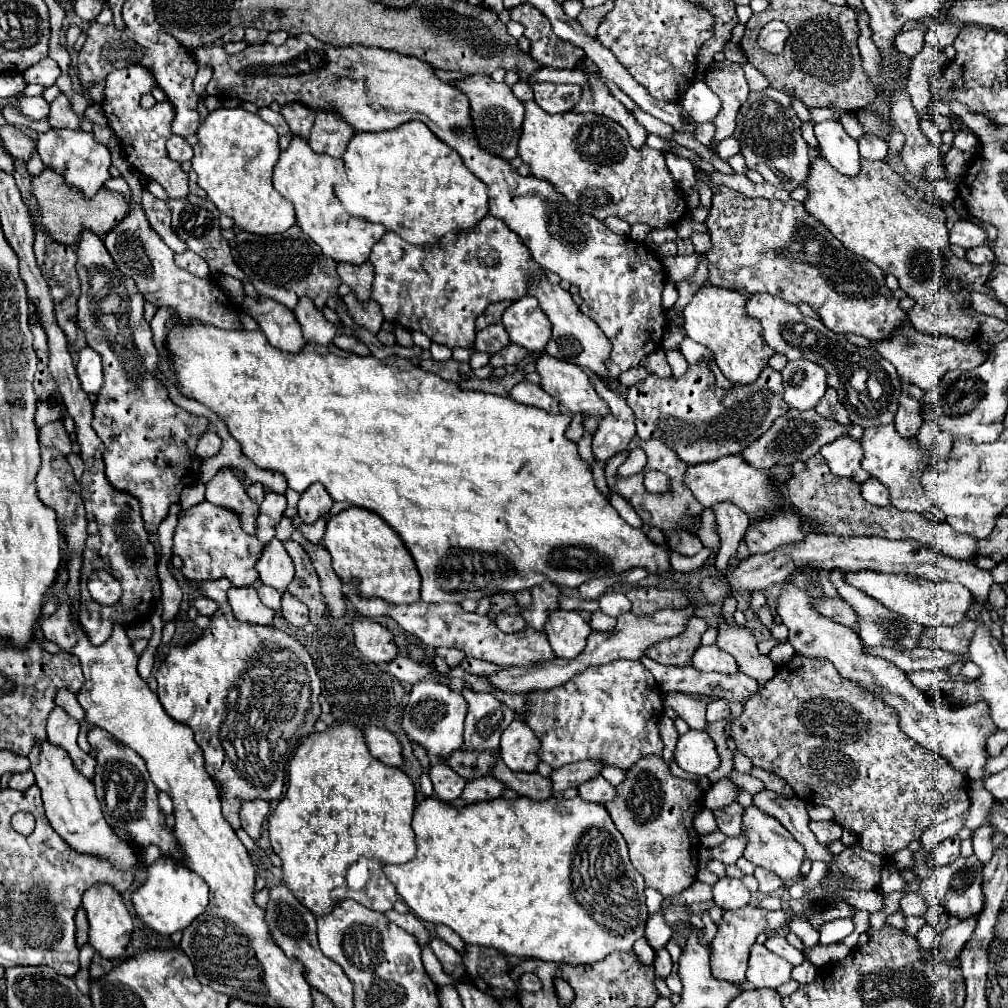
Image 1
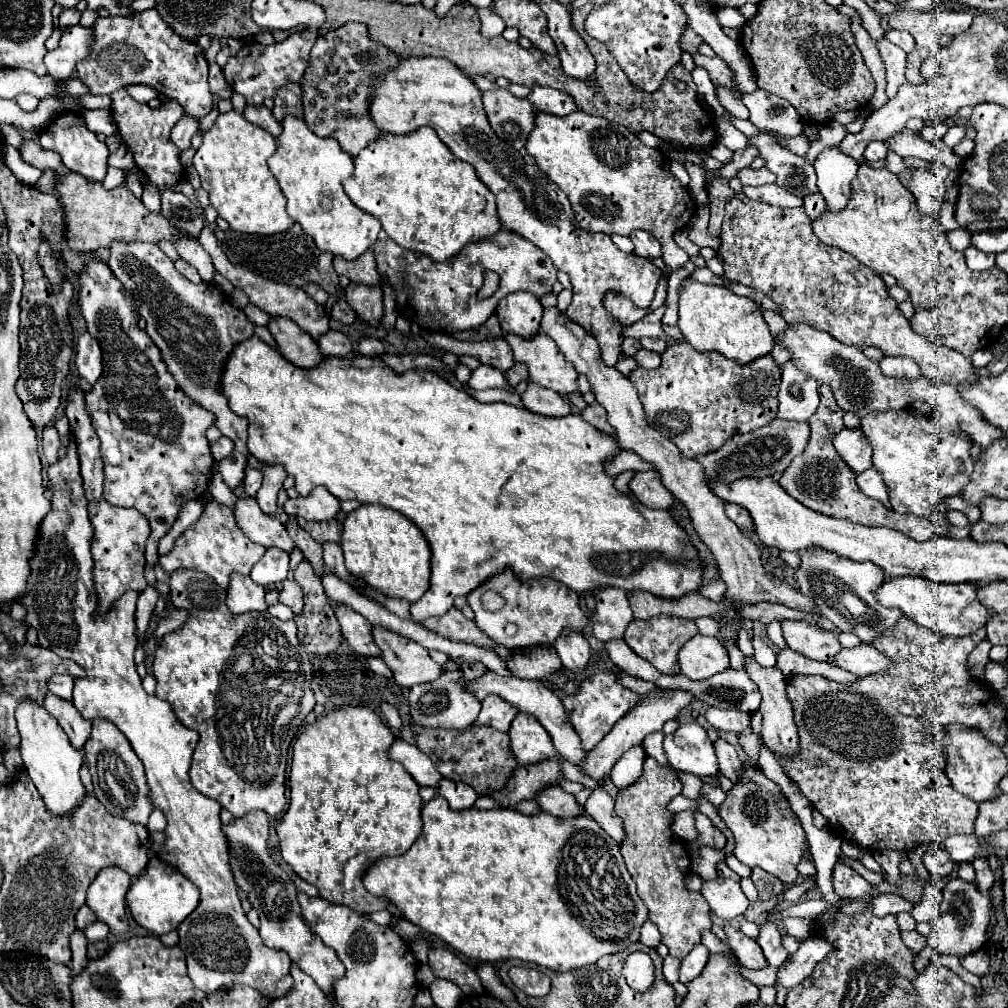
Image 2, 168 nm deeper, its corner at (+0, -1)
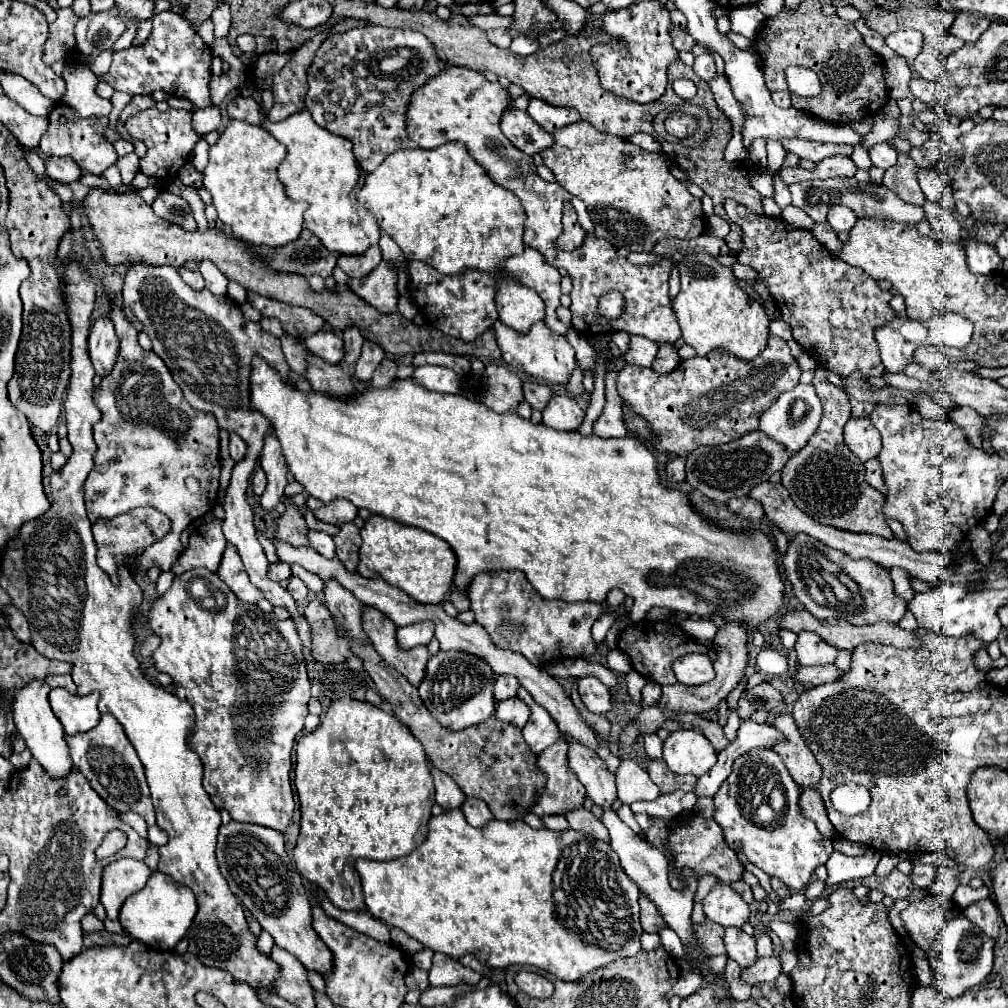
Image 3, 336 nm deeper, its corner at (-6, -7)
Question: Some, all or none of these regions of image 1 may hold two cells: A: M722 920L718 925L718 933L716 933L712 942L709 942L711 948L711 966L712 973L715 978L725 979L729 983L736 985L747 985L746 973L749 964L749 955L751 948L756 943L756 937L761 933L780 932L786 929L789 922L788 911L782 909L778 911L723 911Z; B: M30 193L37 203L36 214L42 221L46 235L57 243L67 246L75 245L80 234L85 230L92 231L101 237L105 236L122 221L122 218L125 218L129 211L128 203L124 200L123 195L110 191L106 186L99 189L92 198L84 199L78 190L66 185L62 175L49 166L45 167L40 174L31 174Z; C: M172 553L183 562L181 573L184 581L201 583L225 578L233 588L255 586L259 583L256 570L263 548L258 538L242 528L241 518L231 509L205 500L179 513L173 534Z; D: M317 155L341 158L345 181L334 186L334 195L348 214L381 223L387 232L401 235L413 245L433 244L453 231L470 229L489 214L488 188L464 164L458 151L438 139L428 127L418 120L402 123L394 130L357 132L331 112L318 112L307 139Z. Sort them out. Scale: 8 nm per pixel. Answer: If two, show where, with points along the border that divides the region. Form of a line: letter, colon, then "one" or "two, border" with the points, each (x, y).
A: one
B: one
C: one
D: two, border (356, 131), (345, 145), (340, 155), (341, 157)

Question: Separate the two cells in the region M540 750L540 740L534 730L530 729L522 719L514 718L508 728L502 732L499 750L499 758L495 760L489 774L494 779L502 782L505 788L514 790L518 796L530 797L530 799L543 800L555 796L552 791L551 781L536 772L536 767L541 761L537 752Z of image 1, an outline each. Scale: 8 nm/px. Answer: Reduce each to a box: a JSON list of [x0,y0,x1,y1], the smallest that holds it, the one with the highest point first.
[[496,717,541,773],[489,758,555,800]]

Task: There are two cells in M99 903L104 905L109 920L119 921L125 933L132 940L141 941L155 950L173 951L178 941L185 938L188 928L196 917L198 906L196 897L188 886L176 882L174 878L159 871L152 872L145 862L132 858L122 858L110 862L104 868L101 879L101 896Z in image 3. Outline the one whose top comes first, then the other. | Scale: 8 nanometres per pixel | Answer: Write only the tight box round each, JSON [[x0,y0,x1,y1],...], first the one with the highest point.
[[99,858,152,921],[119,871,197,951]]

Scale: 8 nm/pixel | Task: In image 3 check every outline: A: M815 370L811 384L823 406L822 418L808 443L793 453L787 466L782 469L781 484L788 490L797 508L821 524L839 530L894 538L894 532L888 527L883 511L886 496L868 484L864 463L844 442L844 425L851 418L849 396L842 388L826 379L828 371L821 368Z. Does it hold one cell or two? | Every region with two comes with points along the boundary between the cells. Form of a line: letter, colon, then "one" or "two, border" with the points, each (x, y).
A: one

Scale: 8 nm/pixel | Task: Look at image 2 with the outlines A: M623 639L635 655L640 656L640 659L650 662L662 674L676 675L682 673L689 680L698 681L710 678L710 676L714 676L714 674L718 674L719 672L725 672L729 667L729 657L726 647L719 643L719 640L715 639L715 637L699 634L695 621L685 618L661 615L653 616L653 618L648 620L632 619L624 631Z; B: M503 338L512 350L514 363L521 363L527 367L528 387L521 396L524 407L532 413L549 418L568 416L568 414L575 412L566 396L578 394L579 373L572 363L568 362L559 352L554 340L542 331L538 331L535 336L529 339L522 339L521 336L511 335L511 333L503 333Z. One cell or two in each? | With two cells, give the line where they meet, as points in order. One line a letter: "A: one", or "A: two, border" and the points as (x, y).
A: two, border (698, 632), (677, 652), (676, 660), (680, 672)
B: two, border (528, 382), (533, 381), (543, 387), (558, 391), (565, 396)

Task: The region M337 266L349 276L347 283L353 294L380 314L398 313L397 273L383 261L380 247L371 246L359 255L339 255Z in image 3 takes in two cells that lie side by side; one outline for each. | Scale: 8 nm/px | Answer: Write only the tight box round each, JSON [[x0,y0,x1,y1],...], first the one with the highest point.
[[337,246,383,279],[348,261,399,314]]

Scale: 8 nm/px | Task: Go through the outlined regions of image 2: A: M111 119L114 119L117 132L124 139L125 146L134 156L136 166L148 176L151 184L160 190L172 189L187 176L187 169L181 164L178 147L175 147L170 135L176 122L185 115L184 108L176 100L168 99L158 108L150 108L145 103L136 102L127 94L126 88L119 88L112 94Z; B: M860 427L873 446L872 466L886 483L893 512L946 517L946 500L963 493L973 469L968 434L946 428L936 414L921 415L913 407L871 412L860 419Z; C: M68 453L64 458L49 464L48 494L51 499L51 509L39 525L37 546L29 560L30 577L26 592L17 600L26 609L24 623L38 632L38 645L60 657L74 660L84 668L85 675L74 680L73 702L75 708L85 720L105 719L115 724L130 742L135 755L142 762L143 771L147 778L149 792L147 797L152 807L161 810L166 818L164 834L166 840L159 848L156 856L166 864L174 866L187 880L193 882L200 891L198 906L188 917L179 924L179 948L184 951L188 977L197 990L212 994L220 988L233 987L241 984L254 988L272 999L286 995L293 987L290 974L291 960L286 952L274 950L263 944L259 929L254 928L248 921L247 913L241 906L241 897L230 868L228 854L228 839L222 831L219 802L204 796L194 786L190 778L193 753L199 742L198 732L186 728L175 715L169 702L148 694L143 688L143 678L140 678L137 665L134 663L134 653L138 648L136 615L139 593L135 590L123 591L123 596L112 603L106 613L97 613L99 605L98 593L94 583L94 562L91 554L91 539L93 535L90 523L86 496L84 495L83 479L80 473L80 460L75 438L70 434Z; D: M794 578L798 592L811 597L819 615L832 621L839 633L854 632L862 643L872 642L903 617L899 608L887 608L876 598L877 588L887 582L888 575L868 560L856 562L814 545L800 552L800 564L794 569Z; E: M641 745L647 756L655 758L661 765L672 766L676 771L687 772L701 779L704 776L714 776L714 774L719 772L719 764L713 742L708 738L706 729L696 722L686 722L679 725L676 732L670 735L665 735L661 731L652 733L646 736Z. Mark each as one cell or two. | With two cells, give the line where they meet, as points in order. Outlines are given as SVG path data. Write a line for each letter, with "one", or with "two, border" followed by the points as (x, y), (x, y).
A: one
B: one
C: one
D: one
E: two, border (665, 735), (662, 746), (665, 758), (669, 764)

